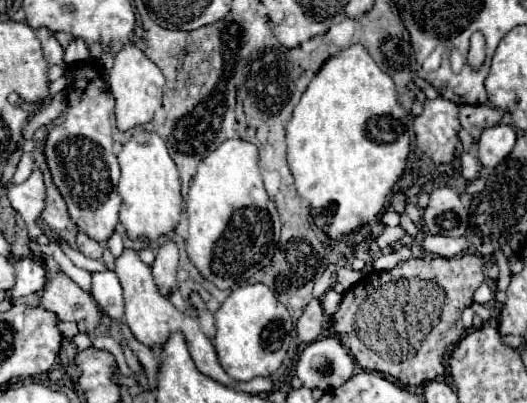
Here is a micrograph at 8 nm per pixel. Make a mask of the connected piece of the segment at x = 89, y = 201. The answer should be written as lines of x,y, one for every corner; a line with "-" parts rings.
41,27
37,29
37,37
43,45
43,57
49,67
59,65
65,69
65,75
71,77
71,83
65,89
67,95
67,115
45,135
45,161
51,171
51,179
57,185
69,217
75,225
85,231
95,241
107,241
119,223
119,207
121,197
117,193
119,181
119,163
113,153
113,137
111,137
111,121
109,115
115,109
115,99
109,89
109,83
103,75
103,67
89,59
79,65
67,65
63,61
63,45
57,41
55,31

